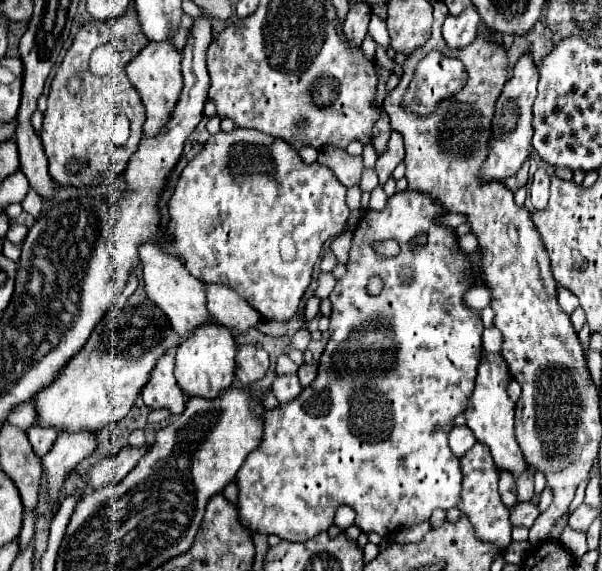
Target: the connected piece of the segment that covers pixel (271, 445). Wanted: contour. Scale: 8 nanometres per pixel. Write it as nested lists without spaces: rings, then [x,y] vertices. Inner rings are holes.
[[[399,192],[395,196],[389,198],[389,204],[383,212],[375,212],[375,210],[367,210],[355,230],[353,236],[353,248],[351,248],[351,256],[347,262],[347,274],[337,282],[337,286],[333,288],[333,292],[329,294],[329,300],[333,304],[333,312],[331,312],[331,324],[329,324],[329,342],[327,348],[319,360],[319,372],[317,378],[301,390],[301,394],[293,400],[287,402],[285,406],[277,406],[273,410],[265,410],[265,436],[261,438],[261,446],[257,446],[257,450],[253,450],[253,454],[249,454],[249,458],[245,460],[245,466],[241,466],[241,470],[237,472],[235,484],[239,488],[239,500],[237,500],[237,510],[239,510],[239,518],[241,524],[251,532],[259,532],[259,534],[277,534],[283,540],[291,540],[291,542],[307,542],[309,538],[317,536],[319,532],[325,532],[329,526],[335,524],[335,512],[339,506],[351,506],[355,510],[355,520],[353,524],[365,532],[377,532],[379,536],[389,536],[401,528],[409,528],[413,524],[419,524],[423,520],[429,520],[431,512],[435,508],[455,508],[459,502],[459,494],[461,494],[461,470],[459,470],[459,458],[453,456],[453,452],[449,450],[447,444],[447,436],[451,432],[451,420],[461,414],[469,402],[469,394],[473,392],[475,386],[475,378],[477,378],[477,366],[481,362],[483,356],[483,346],[481,346],[481,334],[483,334],[483,324],[477,312],[469,310],[463,304],[463,294],[471,288],[471,278],[469,278],[469,260],[467,256],[459,254],[455,250],[455,236],[447,226],[441,226],[435,222],[435,218],[443,212],[443,208],[433,202],[427,194],[421,192]],[[421,234],[427,234],[427,244],[425,246],[415,246],[415,238],[419,238]],[[389,238],[395,238],[401,244],[401,252],[393,258],[385,258],[379,256],[377,252],[373,252],[373,244],[377,242],[385,242]],[[405,264],[411,264],[415,268],[415,282],[405,286],[401,282],[401,268]],[[371,276],[381,276],[385,280],[385,286],[381,290],[381,294],[377,296],[369,296],[367,294],[367,280]]]

